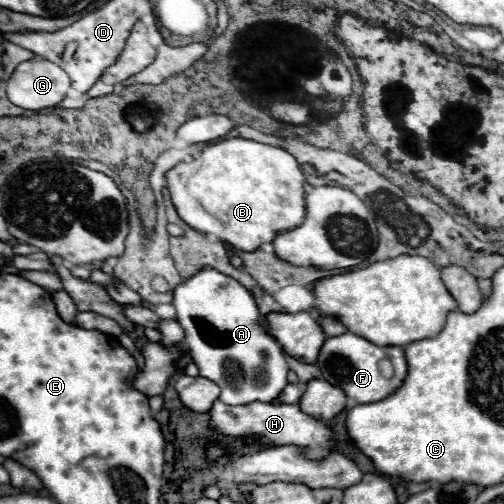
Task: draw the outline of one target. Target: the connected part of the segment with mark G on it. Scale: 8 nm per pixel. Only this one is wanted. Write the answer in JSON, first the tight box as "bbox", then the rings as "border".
{"bbox":[8,58,70,110],"border":[[[32,58],[16,66],[8,80],[8,100],[26,110],[58,106],[70,88],[68,74],[50,60]]]}

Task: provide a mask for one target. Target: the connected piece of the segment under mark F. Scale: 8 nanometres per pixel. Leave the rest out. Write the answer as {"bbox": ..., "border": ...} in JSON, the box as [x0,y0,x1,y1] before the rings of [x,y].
{"bbox":[320,332,408,404],"border":[[[346,332],[342,336],[326,338],[320,350],[320,372],[322,378],[330,384],[342,388],[348,398],[358,404],[368,404],[376,400],[384,400],[400,388],[404,382],[404,372],[408,372],[408,364],[404,364],[404,350],[398,346],[376,346],[362,336]]]}

